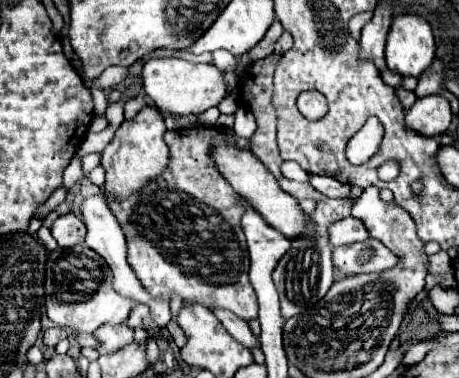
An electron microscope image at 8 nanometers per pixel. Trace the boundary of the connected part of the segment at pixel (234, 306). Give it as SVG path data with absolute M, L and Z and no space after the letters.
M196 124L192 128L170 130L164 136L170 148L170 168L154 182L148 182L146 190L132 194L132 198L124 202L112 202L112 198L108 198L108 206L124 230L128 242L128 264L152 298L170 300L174 294L178 294L184 302L196 302L210 310L230 310L238 318L250 322L258 318L258 302L248 280L250 258L240 226L246 210L230 182L216 168L212 158L212 140L216 138L224 138L240 150L250 150L250 140L236 138L236 134L218 130L216 126L206 128Z

